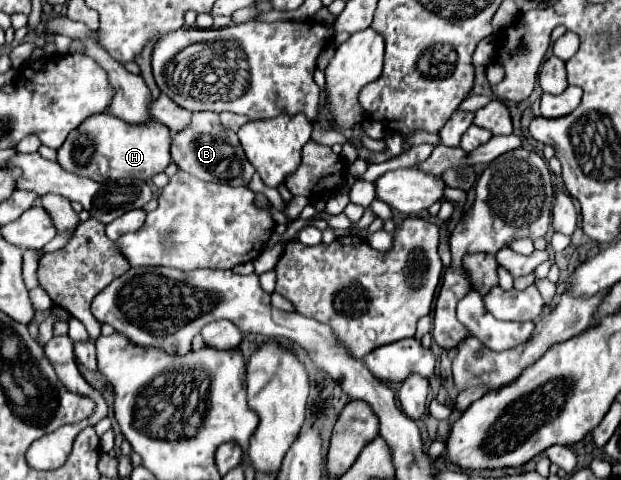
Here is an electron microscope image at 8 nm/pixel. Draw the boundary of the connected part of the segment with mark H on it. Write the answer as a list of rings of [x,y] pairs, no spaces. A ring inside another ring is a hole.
[[[95,114],[67,136],[63,146],[57,150],[57,162],[63,166],[63,170],[95,182],[119,178],[139,178],[147,182],[169,166],[169,148],[171,132],[157,120],[135,126],[111,114]]]

